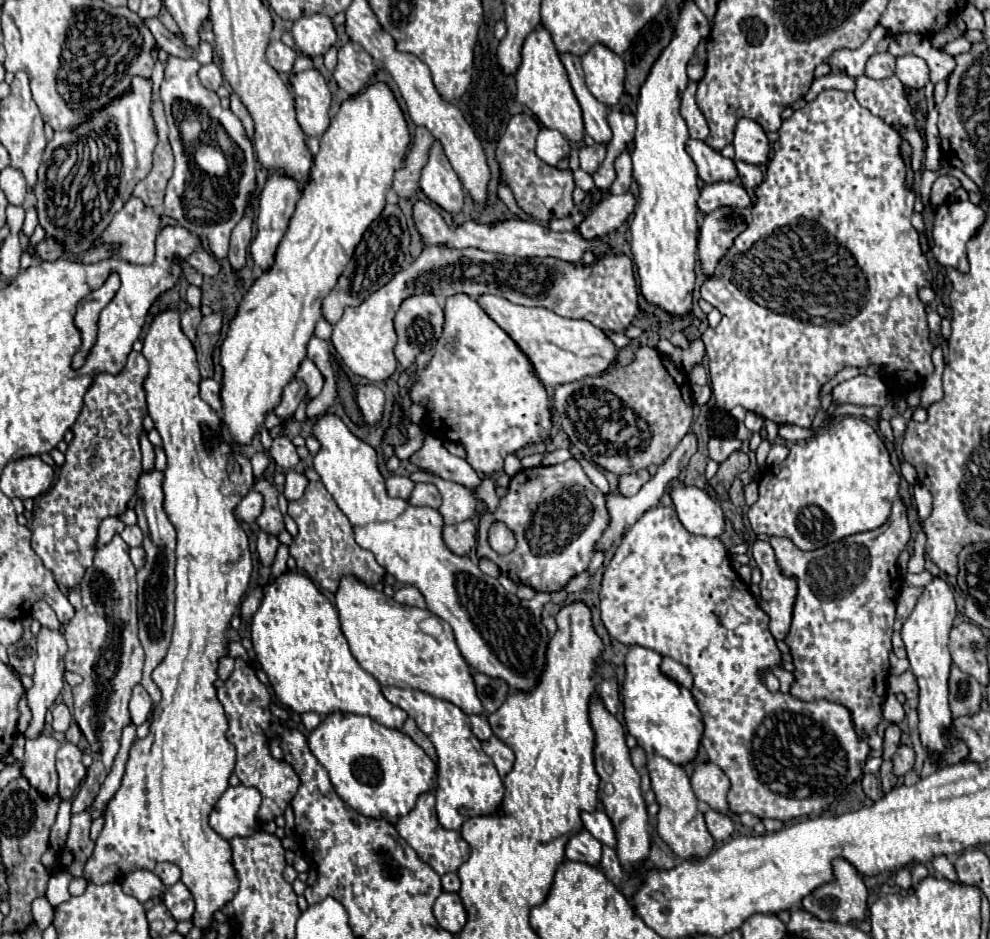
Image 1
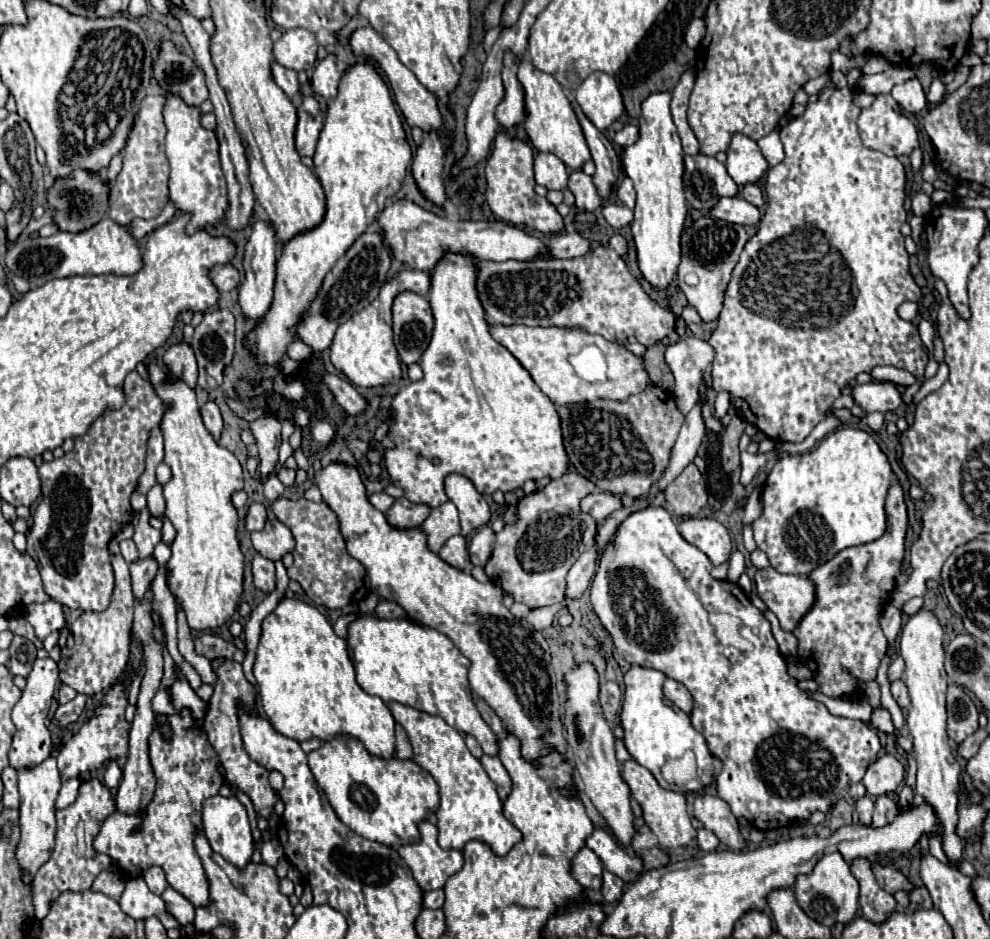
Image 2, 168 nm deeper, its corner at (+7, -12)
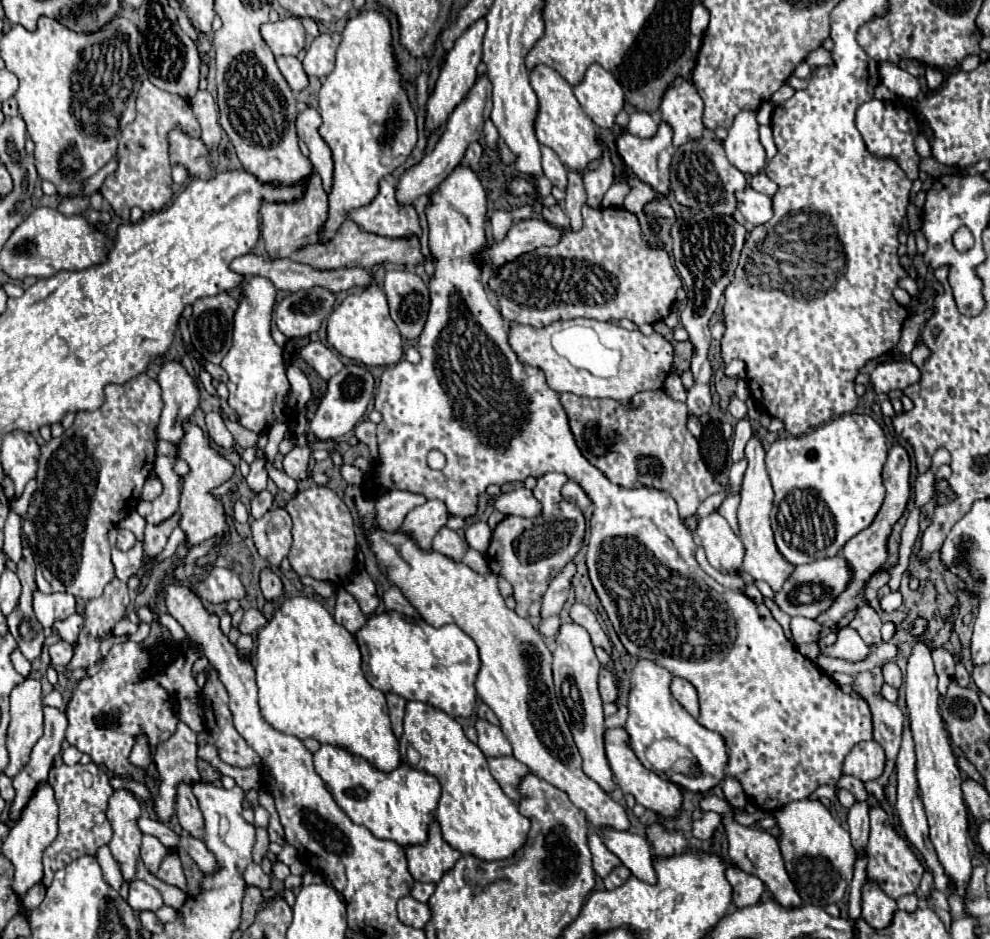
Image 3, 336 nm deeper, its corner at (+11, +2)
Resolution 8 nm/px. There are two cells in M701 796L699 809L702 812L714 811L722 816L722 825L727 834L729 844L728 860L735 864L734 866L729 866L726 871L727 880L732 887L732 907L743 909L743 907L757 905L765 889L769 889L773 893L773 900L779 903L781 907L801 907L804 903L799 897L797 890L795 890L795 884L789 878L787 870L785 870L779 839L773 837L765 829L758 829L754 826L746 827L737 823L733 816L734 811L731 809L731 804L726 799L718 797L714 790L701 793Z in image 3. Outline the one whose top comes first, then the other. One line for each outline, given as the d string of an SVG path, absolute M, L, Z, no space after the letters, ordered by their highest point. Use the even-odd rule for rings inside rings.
M710 791L701 793L702 799L699 806L702 812L714 811L722 816L722 825L725 829L728 839L728 860L734 862L737 867L740 867L744 873L758 877L762 881L766 889L773 893L773 900L779 903L781 907L794 908L801 907L803 900L799 897L795 884L792 883L787 870L785 870L785 862L781 855L779 847L779 839L773 837L769 831L758 829L754 826L740 825L734 819L734 811L731 809L731 804L726 799L718 797L716 792Z
M729 866L726 877L732 887L732 907L743 909L757 905L766 887L758 877L744 873L740 867Z

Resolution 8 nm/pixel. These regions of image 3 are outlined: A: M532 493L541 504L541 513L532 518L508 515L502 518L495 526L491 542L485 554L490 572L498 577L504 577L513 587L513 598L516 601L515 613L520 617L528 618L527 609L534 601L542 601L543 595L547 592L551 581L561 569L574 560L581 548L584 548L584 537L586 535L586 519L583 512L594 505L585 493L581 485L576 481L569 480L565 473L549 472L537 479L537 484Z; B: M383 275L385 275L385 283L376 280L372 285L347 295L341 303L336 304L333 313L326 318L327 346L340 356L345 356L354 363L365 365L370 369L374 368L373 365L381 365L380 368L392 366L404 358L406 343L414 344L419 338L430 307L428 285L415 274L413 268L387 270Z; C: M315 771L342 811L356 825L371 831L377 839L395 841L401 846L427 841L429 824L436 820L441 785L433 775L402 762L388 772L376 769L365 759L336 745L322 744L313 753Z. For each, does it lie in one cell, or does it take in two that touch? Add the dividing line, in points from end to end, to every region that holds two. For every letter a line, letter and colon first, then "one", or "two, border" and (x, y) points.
A: two, border (569, 480), (560, 489), (560, 493), (567, 500), (573, 502), (582, 512)
B: two, border (381, 283), (380, 285), (389, 308), (389, 316), (405, 343)
C: one

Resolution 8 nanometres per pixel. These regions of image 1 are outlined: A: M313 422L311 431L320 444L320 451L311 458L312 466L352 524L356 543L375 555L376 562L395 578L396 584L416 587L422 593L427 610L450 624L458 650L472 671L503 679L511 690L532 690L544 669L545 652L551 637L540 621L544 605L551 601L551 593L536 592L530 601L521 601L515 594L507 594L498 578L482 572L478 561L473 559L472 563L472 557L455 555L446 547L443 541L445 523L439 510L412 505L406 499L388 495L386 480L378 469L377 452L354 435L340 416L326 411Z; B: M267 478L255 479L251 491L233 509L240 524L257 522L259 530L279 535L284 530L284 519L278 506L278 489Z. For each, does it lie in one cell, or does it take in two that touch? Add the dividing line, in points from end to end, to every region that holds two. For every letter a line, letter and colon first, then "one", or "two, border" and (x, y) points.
A: one
B: two, border (251, 490), (255, 490), (262, 498), (262, 508), (256, 519), (257, 521)

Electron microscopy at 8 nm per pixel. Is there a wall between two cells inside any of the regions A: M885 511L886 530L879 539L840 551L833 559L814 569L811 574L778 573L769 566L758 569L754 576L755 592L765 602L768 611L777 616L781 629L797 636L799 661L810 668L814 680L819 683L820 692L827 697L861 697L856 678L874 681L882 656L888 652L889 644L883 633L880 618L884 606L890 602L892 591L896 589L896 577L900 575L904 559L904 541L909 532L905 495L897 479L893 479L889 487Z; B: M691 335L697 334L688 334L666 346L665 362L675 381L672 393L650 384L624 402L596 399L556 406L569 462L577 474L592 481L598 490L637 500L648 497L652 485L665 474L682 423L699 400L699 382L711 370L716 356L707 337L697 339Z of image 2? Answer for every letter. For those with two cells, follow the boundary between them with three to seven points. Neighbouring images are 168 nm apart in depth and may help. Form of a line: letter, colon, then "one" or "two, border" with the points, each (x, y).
A: two, border (808, 575), (814, 585), (816, 597), (810, 609), (800, 619), (792, 632)
B: two, border (671, 393), (677, 408), (685, 416)

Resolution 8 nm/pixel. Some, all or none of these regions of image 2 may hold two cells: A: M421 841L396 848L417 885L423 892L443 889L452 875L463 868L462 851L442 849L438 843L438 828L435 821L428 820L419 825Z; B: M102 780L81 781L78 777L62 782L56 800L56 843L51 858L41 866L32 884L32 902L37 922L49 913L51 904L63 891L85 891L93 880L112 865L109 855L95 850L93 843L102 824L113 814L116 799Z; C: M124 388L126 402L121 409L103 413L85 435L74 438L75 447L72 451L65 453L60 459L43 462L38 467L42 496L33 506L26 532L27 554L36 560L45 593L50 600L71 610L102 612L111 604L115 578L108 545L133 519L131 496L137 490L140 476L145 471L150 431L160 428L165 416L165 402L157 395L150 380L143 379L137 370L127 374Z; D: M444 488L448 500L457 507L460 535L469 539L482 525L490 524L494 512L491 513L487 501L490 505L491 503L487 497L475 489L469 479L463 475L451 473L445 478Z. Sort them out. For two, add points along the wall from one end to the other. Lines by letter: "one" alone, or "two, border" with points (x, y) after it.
A: one
B: two, border (82, 781), (78, 786), (74, 801), (56, 810)
C: one
D: one

